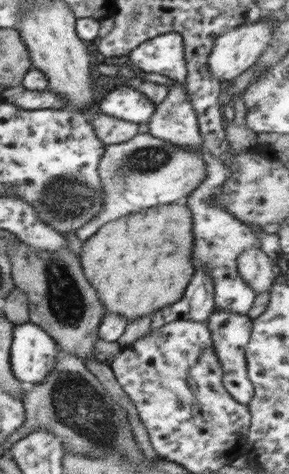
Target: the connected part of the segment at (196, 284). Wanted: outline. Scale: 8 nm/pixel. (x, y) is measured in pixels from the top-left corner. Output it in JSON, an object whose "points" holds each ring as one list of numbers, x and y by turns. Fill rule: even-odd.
{"points":[[208,268,195,269,194,278,188,284,186,292,177,303,164,306,162,310,152,314,151,330,159,329,163,323,174,322,182,319,203,322,215,310,214,281]]}

